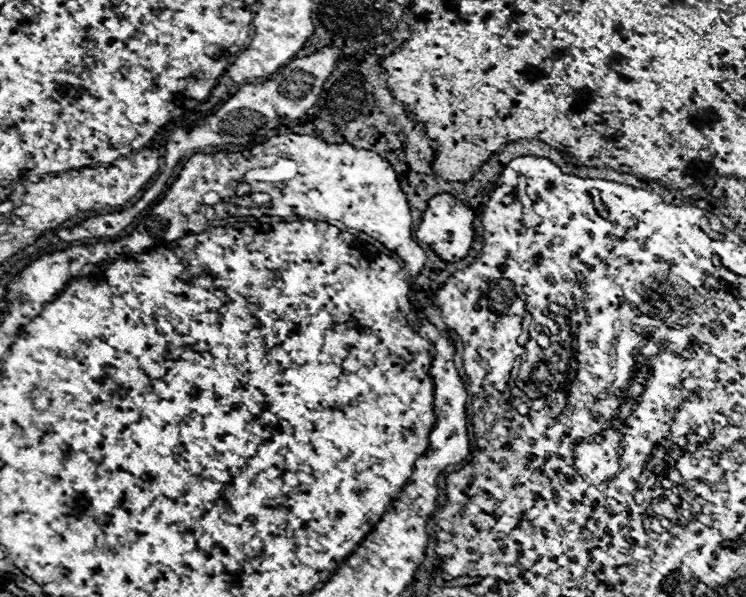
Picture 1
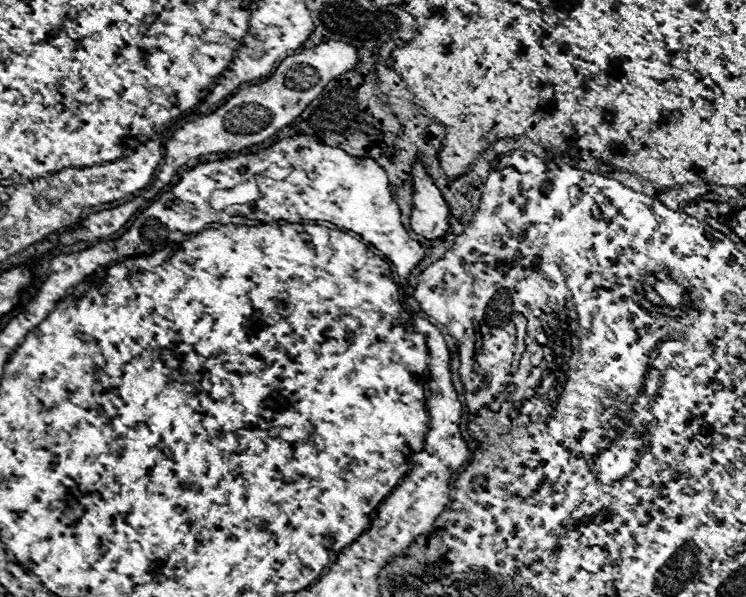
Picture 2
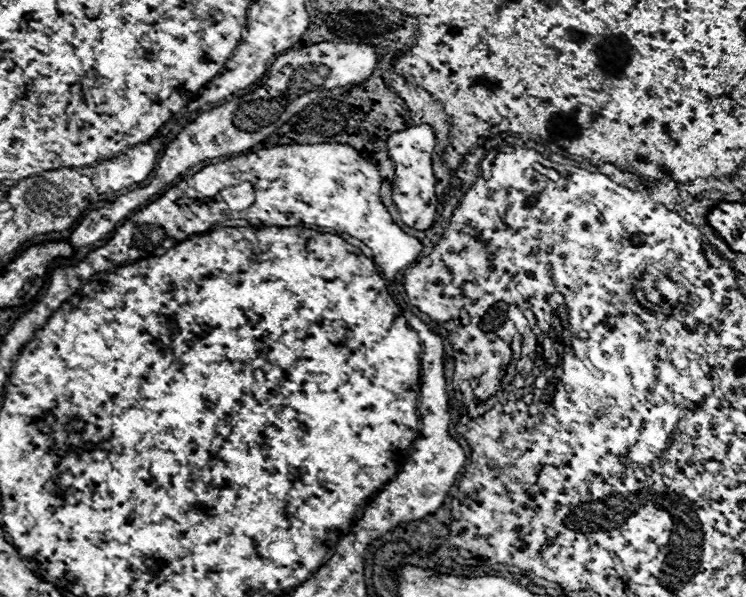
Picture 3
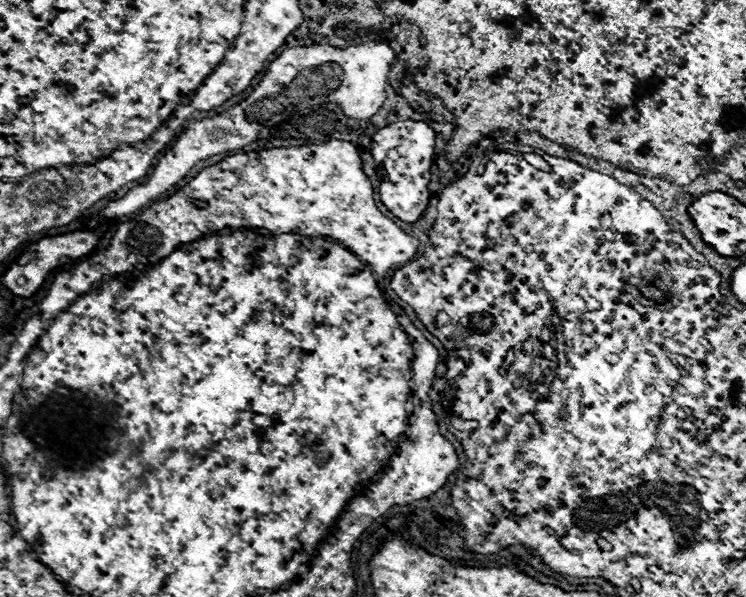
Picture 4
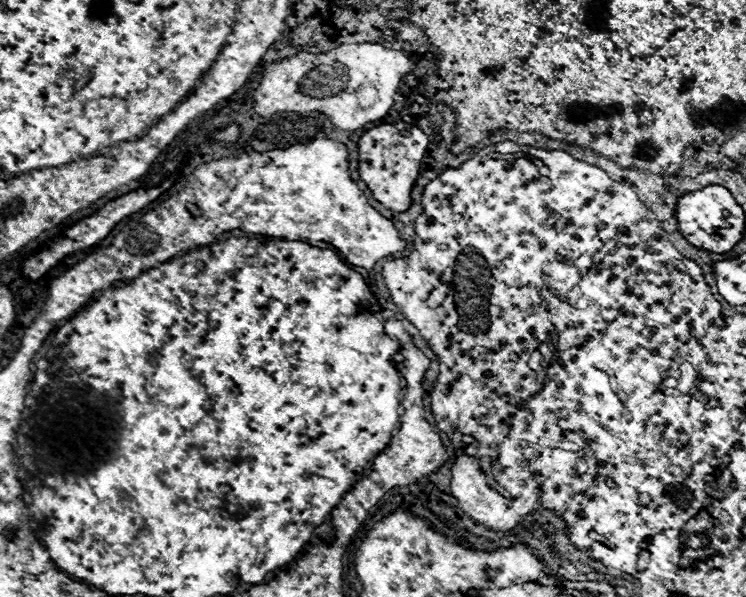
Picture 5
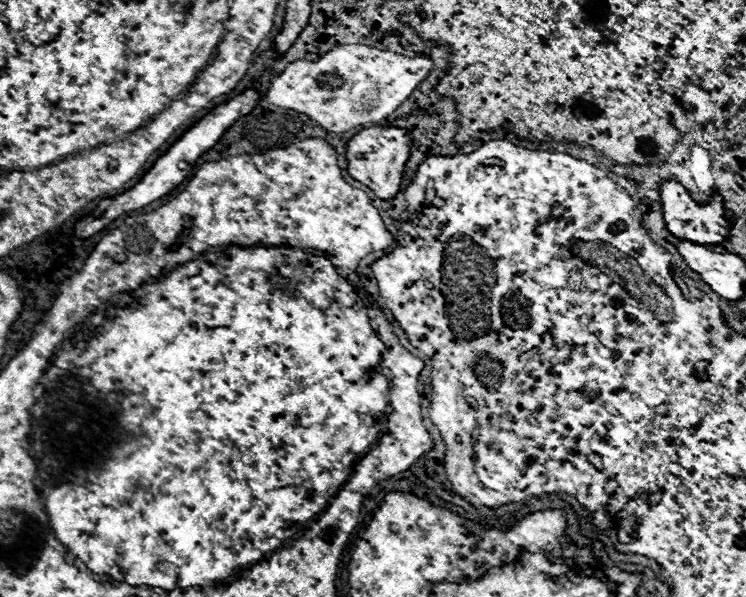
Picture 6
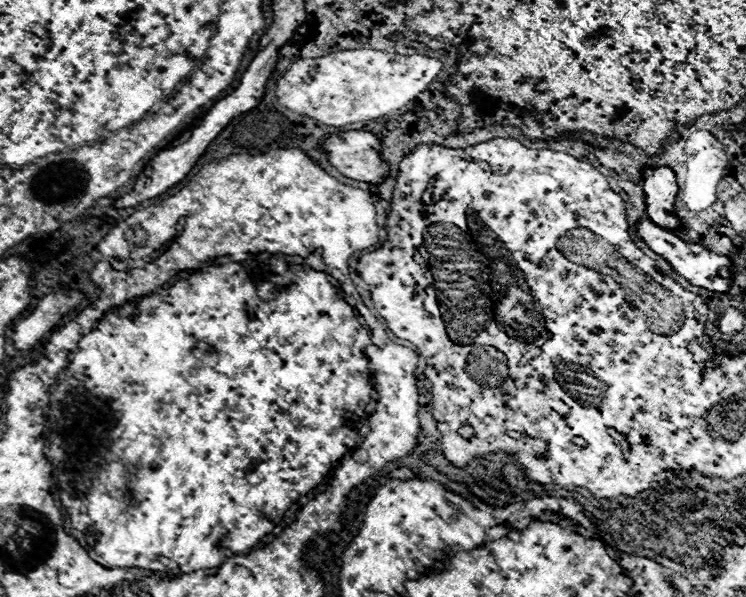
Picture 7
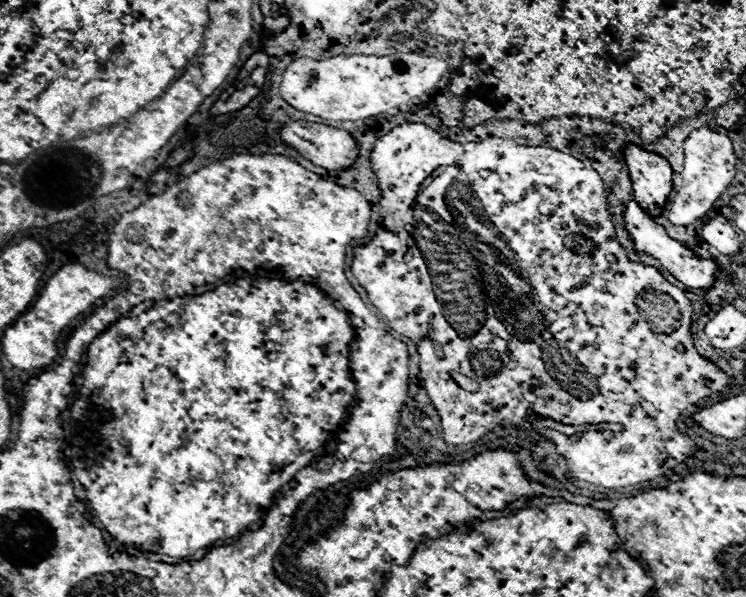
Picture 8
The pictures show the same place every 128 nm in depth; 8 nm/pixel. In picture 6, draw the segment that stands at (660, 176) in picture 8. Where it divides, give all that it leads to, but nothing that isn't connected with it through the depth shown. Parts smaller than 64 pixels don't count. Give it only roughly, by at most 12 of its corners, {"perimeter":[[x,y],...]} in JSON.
{"perimeter":[[676,180],[660,184],[664,222],[676,238],[718,244],[724,202],[698,206]]}

